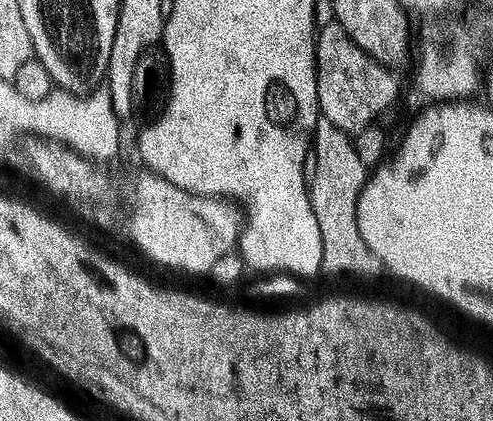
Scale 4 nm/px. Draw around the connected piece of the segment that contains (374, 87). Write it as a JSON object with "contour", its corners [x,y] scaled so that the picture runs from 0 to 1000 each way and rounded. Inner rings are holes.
{"contour":[[[677,48],[641,74],[635,150],[643,157],[643,257],[647,271],[706,314],[759,297],[765,278],[805,233],[805,185],[795,164],[775,157]]]}

